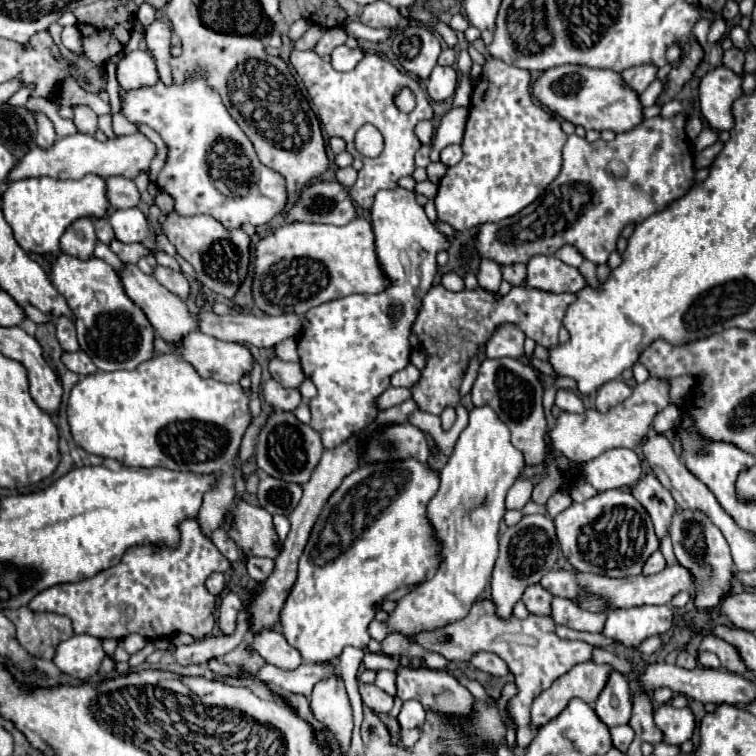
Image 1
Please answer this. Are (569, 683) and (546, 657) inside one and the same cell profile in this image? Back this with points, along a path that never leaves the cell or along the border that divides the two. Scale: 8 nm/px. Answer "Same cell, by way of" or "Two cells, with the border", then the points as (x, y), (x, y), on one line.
Two cells, with the border (535, 731), (530, 728), (531, 705), (534, 698), (550, 688), (560, 676), (569, 672), (576, 664), (591, 661)

